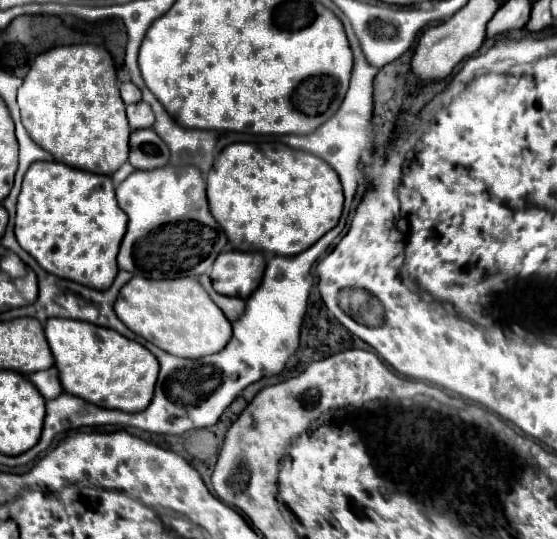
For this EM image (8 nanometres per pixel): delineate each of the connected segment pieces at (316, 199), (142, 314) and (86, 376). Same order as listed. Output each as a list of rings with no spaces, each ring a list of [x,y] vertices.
[[[237,142],[223,148],[207,176],[207,198],[213,218],[217,218],[235,250],[269,252],[279,256],[295,256],[311,248],[339,222],[343,210],[343,190],[337,172],[325,164],[325,160],[303,150],[289,148],[281,142],[259,146],[251,142]]]
[[[133,276],[121,288],[115,302],[115,312],[129,330],[181,358],[215,354],[231,340],[231,322],[221,316],[221,308],[209,300],[209,294],[191,276],[173,280],[149,280]]]
[[[49,318],[45,322],[45,336],[55,356],[55,366],[59,370],[65,392],[79,396],[95,406],[123,412],[139,412],[149,406],[159,362],[147,348],[127,340],[111,328],[67,318]]]

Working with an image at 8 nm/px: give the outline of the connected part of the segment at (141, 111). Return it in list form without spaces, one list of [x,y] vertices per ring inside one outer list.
[[[137,102],[137,104],[129,104],[127,106],[127,118],[129,118],[129,126],[133,130],[137,128],[151,128],[153,126],[153,112],[145,102]]]

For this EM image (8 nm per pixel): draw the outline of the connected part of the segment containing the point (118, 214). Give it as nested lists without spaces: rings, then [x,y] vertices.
[[[35,162],[17,198],[15,238],[37,264],[59,278],[107,290],[117,276],[117,252],[127,216],[121,212],[111,176],[83,172],[61,162]]]

